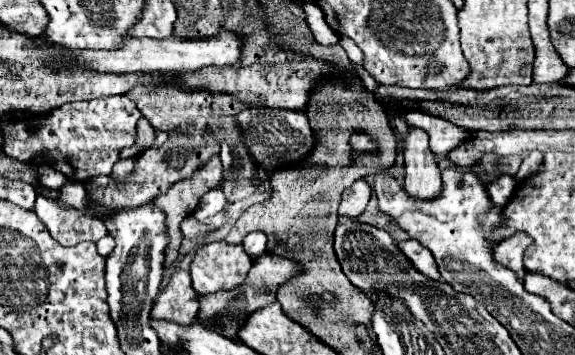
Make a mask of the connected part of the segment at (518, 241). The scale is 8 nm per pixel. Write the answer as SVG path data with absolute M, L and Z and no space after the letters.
M515 232L511 238L497 246L497 262L517 272L519 280L523 280L523 252L527 250L529 242L533 242L533 238L527 232Z

